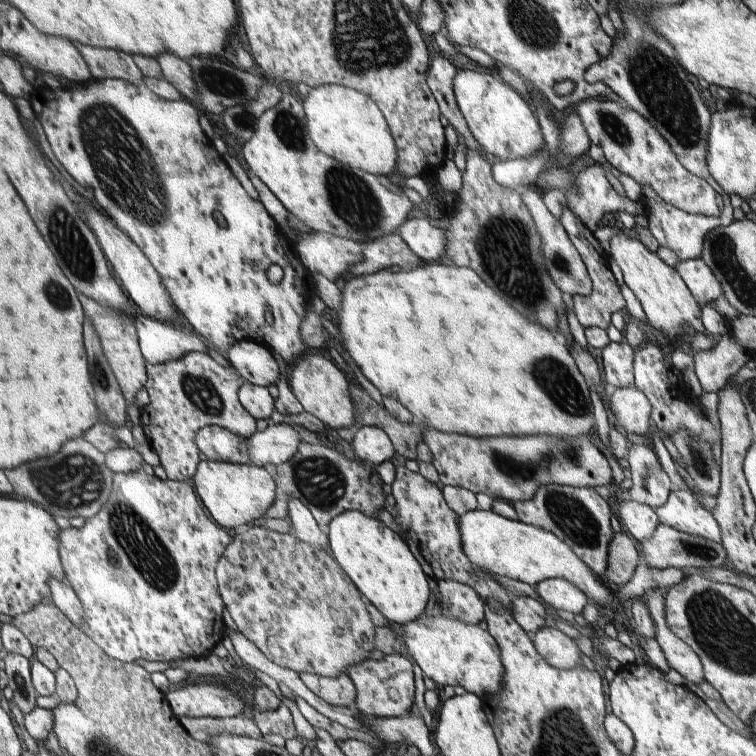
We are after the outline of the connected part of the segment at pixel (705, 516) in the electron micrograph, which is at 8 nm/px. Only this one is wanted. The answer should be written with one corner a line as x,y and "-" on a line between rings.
673,487
666,504
654,510
662,524
689,535
698,535
721,543
721,526
711,511
702,507
698,497
690,489
680,490

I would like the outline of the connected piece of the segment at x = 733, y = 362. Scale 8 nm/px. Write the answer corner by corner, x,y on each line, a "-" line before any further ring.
728,332
722,335
714,348
696,351
693,360
696,376
704,392
718,393
728,379
745,366
748,355
738,339

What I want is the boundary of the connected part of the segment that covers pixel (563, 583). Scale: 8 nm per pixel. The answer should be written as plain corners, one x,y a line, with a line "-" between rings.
546,579
535,588
539,596
559,611
580,614
589,602
587,596
575,584
564,579

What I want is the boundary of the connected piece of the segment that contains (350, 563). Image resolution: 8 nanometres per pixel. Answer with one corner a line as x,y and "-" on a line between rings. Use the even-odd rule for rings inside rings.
346,511
330,521
328,534
334,558
349,580
378,608
384,621
405,625
425,614
430,598
428,578
422,572
416,554
394,530
374,516

